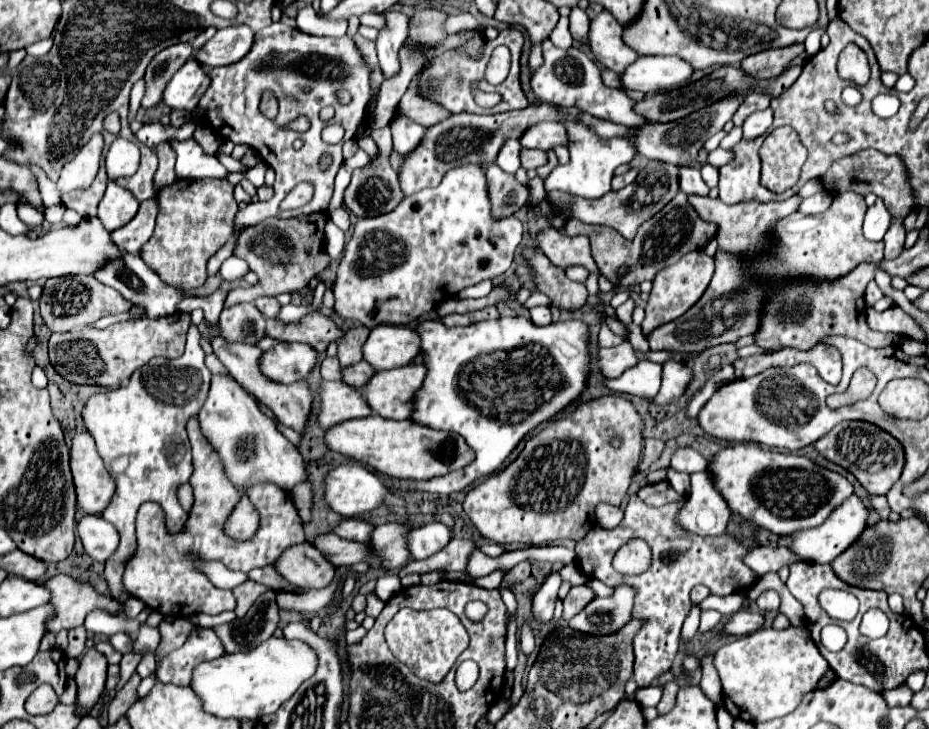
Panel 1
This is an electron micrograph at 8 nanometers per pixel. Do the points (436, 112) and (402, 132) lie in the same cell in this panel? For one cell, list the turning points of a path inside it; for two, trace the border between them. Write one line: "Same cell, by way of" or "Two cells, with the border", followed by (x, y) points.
Two cells, with the border (398, 108), (398, 110), (404, 112), (404, 114), (408, 116), (409, 119), (412, 119), (415, 123), (418, 123), (419, 125), (422, 125), (426, 128)

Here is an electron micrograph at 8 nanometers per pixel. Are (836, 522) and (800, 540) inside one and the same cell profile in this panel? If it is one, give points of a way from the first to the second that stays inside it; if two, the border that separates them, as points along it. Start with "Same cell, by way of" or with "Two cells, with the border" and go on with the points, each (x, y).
Same cell, by way of (818, 537)

